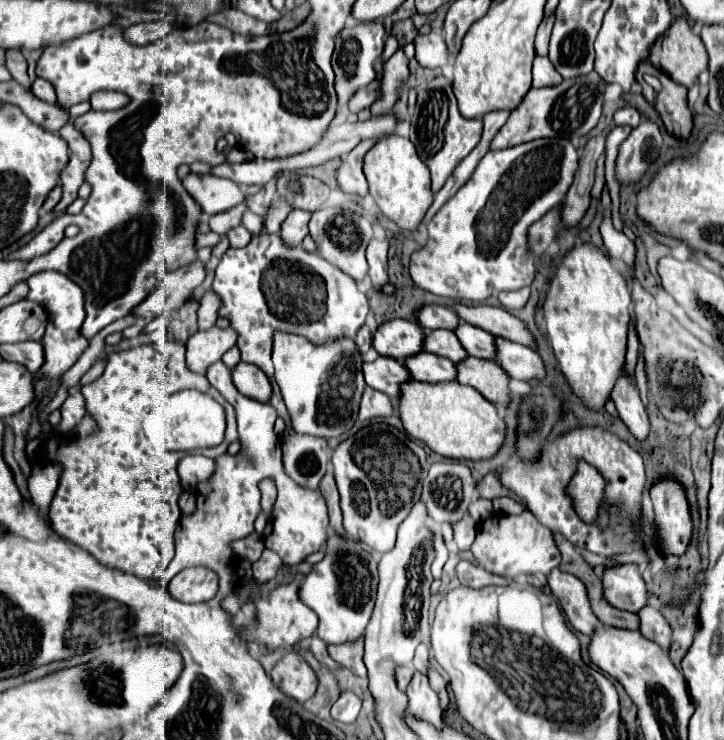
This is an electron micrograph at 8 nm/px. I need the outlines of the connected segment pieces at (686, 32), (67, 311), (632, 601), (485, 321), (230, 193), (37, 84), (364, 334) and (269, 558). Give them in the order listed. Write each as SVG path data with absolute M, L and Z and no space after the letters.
M686 17L674 19L672 25L652 43L648 61L684 87L690 87L700 71L708 69L704 43L692 33Z
M40 271L34 273L28 279L30 285L30 293L28 299L40 303L46 313L48 313L48 327L44 333L44 353L46 353L46 361L40 367L40 371L36 373L36 379L58 379L62 377L76 361L78 357L84 353L84 349L90 345L90 341L80 333L80 327L84 323L84 293L82 289L64 273L58 271Z
M626 563L620 567L606 569L602 581L604 595L608 597L608 603L612 603L616 609L638 613L650 597L636 565Z
M456 303L454 311L456 311L460 321L476 325L476 327L492 333L492 335L504 335L508 339L516 339L518 343L524 343L532 349L536 347L530 331L526 329L526 325L502 307L490 307L490 305L468 307L468 305Z
M210 173L206 175L188 175L184 179L184 189L190 193L190 197L198 203L202 213L216 215L224 213L240 203L244 203L246 193L242 187L230 179L214 177Z
M36 79L34 83L32 83L32 93L40 99L40 101L46 101L46 103L56 103L56 93L54 93L54 87L46 81L46 79Z
M362 327L356 335L356 347L358 347L360 355L364 355L370 349L370 343L372 343L372 333L368 327Z
M264 549L262 557L260 557L258 561L254 561L254 563L252 563L254 581L256 581L258 585L264 585L264 583L268 583L268 581L276 579L276 575L278 575L278 569L280 569L280 567L282 567L280 557L278 557L274 551Z

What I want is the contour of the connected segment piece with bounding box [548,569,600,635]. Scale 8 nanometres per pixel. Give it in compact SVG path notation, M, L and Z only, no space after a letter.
M558 569L550 573L548 585L550 585L552 595L560 601L572 627L584 635L592 635L592 631L600 625L600 621L592 613L586 585L578 577L558 571Z

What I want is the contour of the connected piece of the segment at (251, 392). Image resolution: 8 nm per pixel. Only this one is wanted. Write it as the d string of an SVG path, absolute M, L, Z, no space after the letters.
M240 361L232 369L232 383L242 395L246 395L250 399L256 399L260 403L268 403L268 399L270 399L270 393L272 393L270 381L264 375L264 371L260 371L252 363Z

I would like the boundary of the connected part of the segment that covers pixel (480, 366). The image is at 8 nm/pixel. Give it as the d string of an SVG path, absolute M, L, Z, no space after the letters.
M466 357L456 365L456 373L458 373L456 377L458 383L474 387L490 403L502 407L510 403L508 373L504 373L504 369L496 361Z

